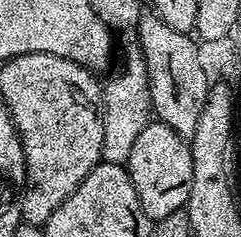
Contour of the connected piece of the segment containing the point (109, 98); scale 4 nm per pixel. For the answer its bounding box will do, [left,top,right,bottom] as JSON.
[102,43,153,165]

